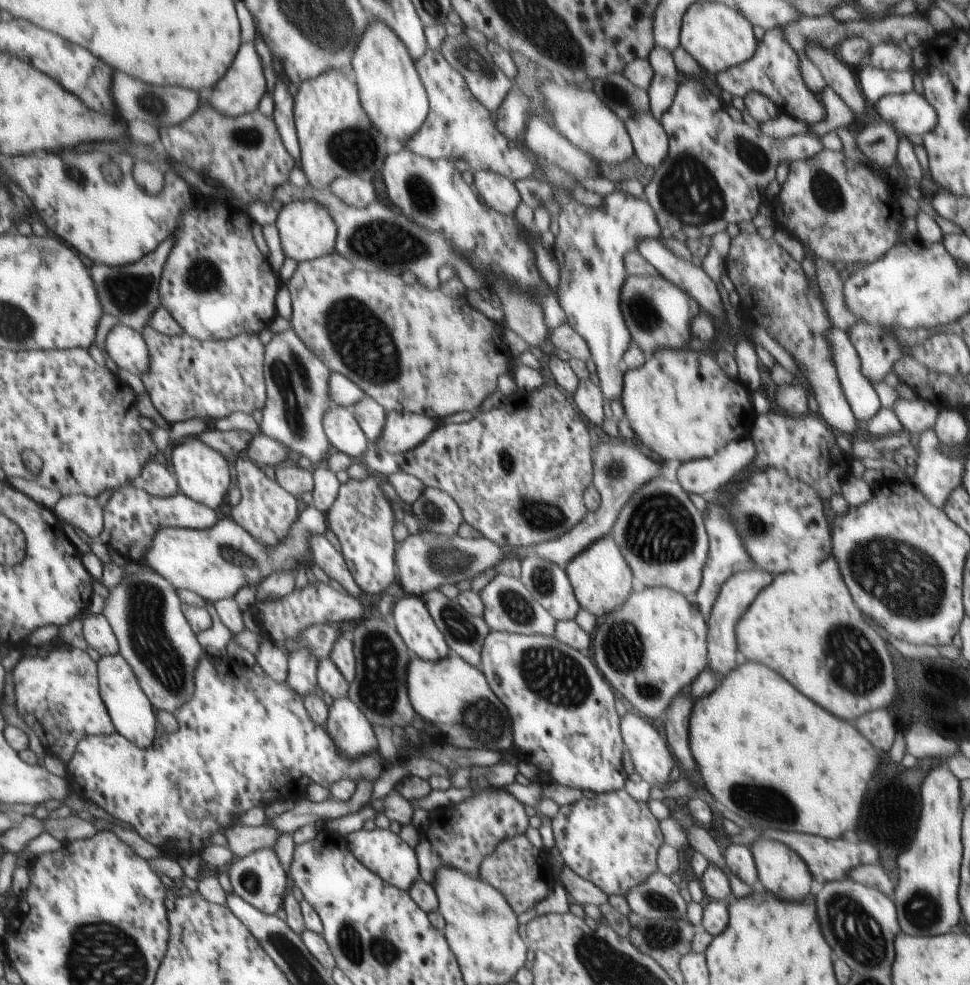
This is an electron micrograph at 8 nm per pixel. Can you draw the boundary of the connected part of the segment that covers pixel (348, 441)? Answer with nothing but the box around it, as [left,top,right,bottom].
[324,402,370,459]

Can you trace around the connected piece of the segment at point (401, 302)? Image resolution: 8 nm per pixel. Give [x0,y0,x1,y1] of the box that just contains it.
[288,252,518,421]

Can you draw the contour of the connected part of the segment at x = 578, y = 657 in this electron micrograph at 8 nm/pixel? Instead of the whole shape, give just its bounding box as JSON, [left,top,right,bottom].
[480,628,624,794]

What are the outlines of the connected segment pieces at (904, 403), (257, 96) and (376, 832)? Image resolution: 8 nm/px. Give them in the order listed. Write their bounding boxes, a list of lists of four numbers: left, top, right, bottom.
[[892,398,940,438],[212,43,268,117],[348,827,421,892]]

